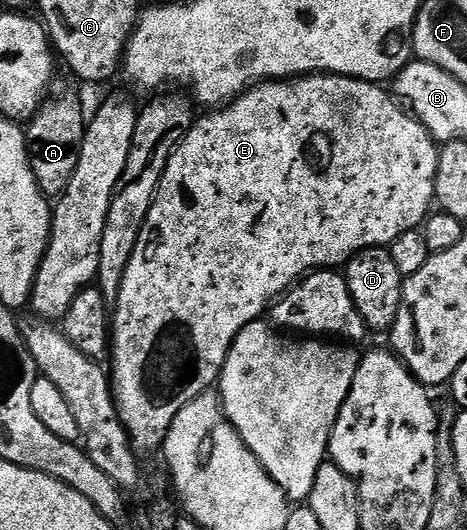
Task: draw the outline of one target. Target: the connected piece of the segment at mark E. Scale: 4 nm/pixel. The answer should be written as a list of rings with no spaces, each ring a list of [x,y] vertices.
[[[327,73],[265,81],[249,86],[243,95],[223,107],[209,110],[201,119],[199,116],[184,135],[184,140],[176,146],[162,173],[150,213],[142,225],[142,233],[138,233],[138,245],[134,245],[130,265],[126,265],[120,292],[110,315],[112,400],[116,402],[116,411],[128,431],[128,440],[134,452],[159,452],[163,448],[164,438],[174,417],[178,417],[178,413],[190,401],[194,401],[194,397],[209,390],[219,380],[220,371],[238,333],[246,329],[246,325],[257,322],[263,316],[260,314],[263,311],[265,314],[288,288],[317,269],[343,268],[360,251],[371,247],[388,247],[399,235],[417,230],[428,218],[436,197],[434,177],[438,173],[440,147],[429,139],[428,130],[417,121],[415,115],[397,102],[393,92],[384,90],[388,89],[379,83]]]

